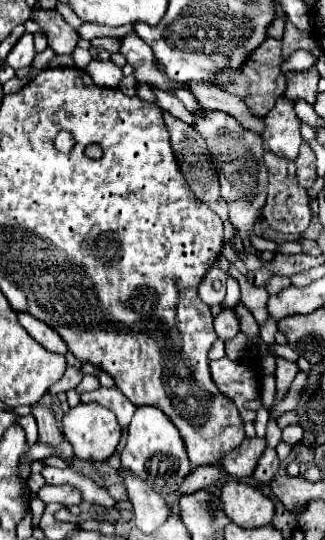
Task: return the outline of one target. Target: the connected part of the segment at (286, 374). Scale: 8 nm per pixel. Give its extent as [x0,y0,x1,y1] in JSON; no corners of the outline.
[274,359,300,403]

